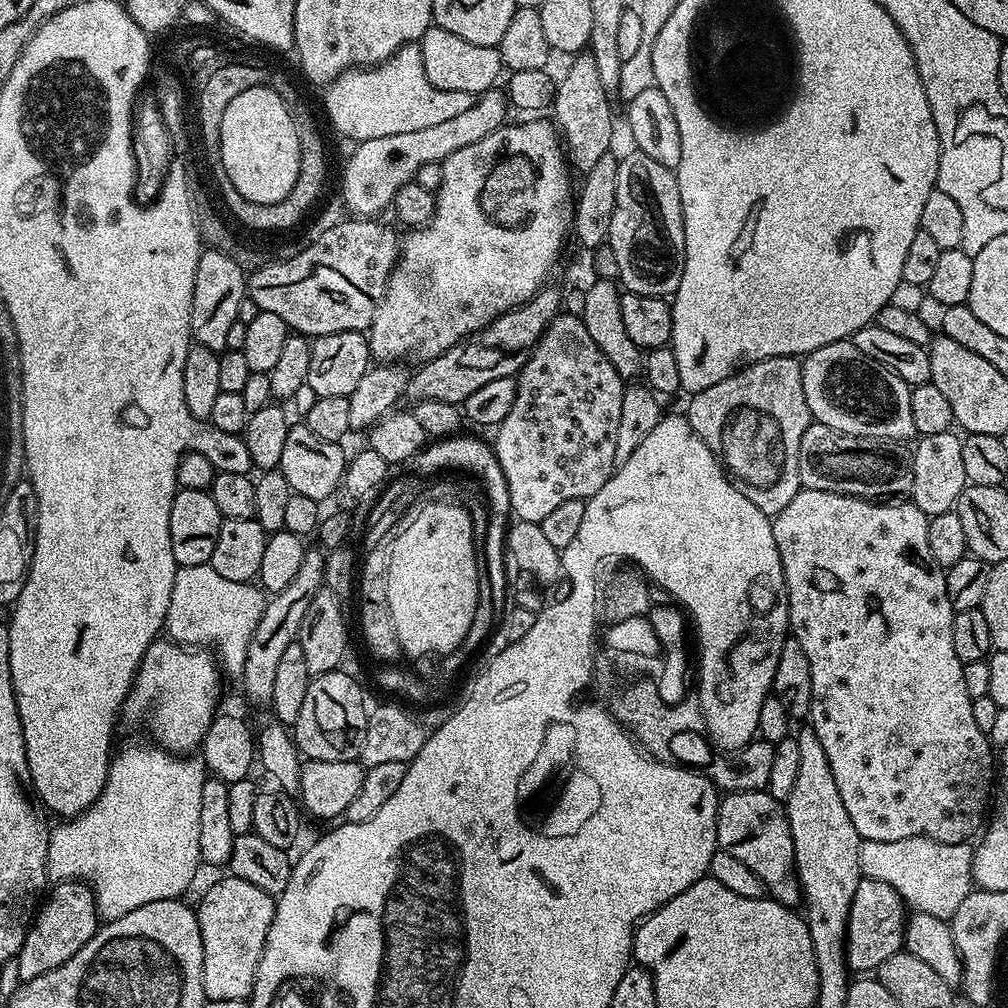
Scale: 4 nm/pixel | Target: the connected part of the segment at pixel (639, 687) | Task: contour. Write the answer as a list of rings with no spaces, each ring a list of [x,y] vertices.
[[[607,645],[597,649],[592,661],[593,687],[600,695],[606,696],[604,700],[608,712],[629,731],[647,755],[663,764],[673,764],[676,759],[671,750],[672,739],[688,735],[700,736],[707,731],[699,693],[690,692],[680,702],[666,704],[658,694],[653,679],[642,678],[626,684],[624,676],[631,662],[634,662],[634,656],[626,651]]]

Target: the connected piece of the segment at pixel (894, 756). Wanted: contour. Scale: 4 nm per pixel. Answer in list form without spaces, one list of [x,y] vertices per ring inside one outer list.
[[[801,488],[794,498],[790,498],[790,506],[772,520],[774,542],[778,546],[779,563],[788,591],[788,626],[794,639],[802,642],[802,650],[806,650],[806,658],[810,661],[810,727],[818,742],[822,742],[822,750],[826,750],[826,762],[830,762],[830,774],[834,774],[842,806],[846,806],[846,814],[850,814],[850,822],[854,822],[854,830],[858,830],[861,841],[902,842],[902,838],[930,838],[934,842],[963,844],[981,831],[994,792],[994,748],[989,737],[974,723],[972,699],[966,694],[965,665],[958,654],[954,654],[954,613],[950,594],[946,594],[945,569],[934,562],[934,554],[930,554],[929,519],[911,502],[877,502],[863,500],[861,496]]]

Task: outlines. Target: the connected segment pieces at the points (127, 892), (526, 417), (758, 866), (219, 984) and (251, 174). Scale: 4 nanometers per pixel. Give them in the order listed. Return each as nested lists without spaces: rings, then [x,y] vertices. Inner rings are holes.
[[[147,743],[148,744],[128,744],[121,752],[119,749],[119,751],[113,755],[112,762],[108,766],[106,786],[102,786],[102,794],[100,797],[98,797],[86,811],[79,812],[77,816],[57,823],[60,825],[58,825],[57,828],[55,825],[48,833],[46,870],[48,871],[49,881],[83,880],[96,895],[96,915],[104,922],[122,918],[126,914],[130,914],[130,910],[138,910],[138,906],[146,906],[150,902],[181,899],[181,897],[185,895],[183,892],[191,886],[192,879],[196,876],[196,871],[202,868],[200,851],[198,850],[198,822],[200,821],[202,807],[202,786],[206,779],[206,769],[203,759],[189,758],[184,754],[168,752],[155,743]]]
[[[561,314],[550,322],[550,326],[540,336],[539,342],[532,348],[527,362],[516,376],[516,397],[514,406],[510,406],[510,414],[506,414],[506,418],[502,418],[502,422],[494,429],[494,435],[496,435],[494,449],[497,460],[501,464],[502,474],[506,478],[506,486],[509,487],[511,515],[517,521],[525,520],[540,525],[542,518],[547,518],[560,503],[571,500],[587,501],[588,497],[598,494],[598,490],[602,490],[602,486],[606,486],[606,482],[617,467],[614,445],[618,442],[618,418],[622,418],[622,394],[625,387],[626,381],[620,377],[618,370],[614,370],[614,366],[606,358],[606,354],[602,354],[602,350],[598,350],[594,338],[590,338],[590,333],[586,331],[586,326],[579,315]]]
[[[768,791],[727,793],[721,799],[716,819],[716,843],[719,851],[734,854],[734,858],[738,858],[738,862],[750,866],[750,870],[754,870],[754,874],[758,874],[758,878],[762,878],[767,895],[771,899],[791,909],[795,909],[801,903],[800,879],[796,873],[794,838],[790,834],[788,813],[785,805],[771,796]]]
[[[224,874],[217,884],[212,884],[204,892],[200,904],[196,908],[196,917],[200,923],[202,934],[202,986],[205,997],[209,1000],[218,998],[238,998],[248,1000],[254,990],[254,982],[258,974],[258,962],[266,946],[266,934],[270,934],[270,922],[276,917],[276,900],[266,890],[258,890],[258,886],[250,886],[250,882],[242,882],[242,878]]]
[[[270,86],[247,88],[226,107],[220,152],[226,176],[244,200],[255,204],[282,202],[298,182],[300,139],[296,123],[284,99]]]

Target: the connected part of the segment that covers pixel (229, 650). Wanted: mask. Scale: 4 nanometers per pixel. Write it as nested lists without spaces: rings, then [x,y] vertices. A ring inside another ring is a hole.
[[[209,563],[177,567],[174,590],[170,590],[170,606],[164,619],[167,639],[181,646],[211,650],[227,675],[229,672],[236,678],[243,677],[246,650],[250,647],[250,638],[254,638],[254,626],[258,626],[262,618],[265,603],[265,593],[255,583],[233,582],[218,574]]]

